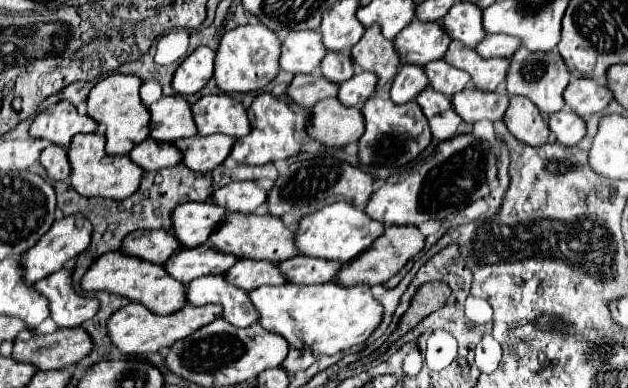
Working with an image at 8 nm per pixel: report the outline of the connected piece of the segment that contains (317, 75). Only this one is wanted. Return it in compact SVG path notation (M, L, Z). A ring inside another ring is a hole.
M316 70L314 74L296 74L288 88L288 96L308 110L316 102L324 98L332 98L336 94L338 94L338 84L324 78L320 70Z

